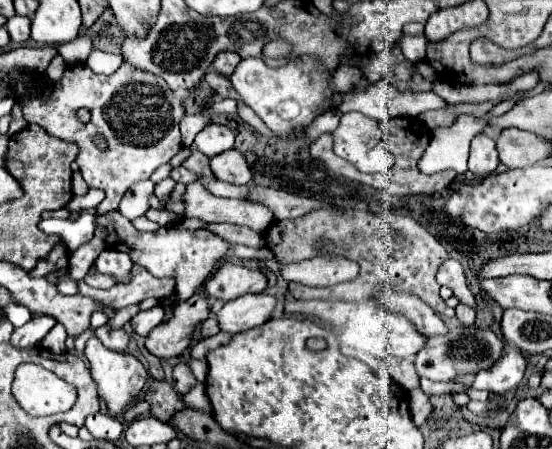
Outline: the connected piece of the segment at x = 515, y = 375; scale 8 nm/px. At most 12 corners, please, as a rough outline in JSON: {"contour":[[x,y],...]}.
{"contour":[[507,344],[497,368],[479,372],[471,388],[503,394],[519,386],[527,354]]}

